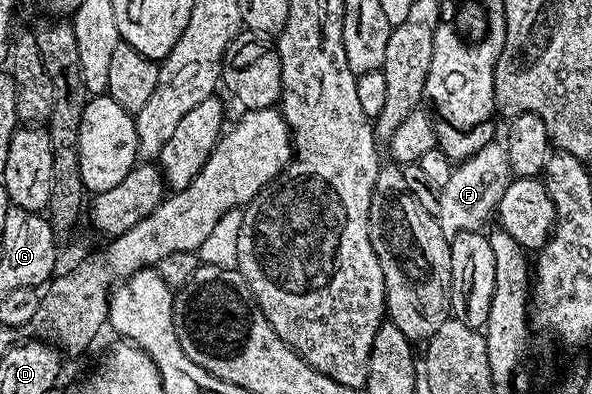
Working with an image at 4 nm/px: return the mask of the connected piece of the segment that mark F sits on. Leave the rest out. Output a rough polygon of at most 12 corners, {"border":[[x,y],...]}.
{"border":[[496,140],[453,165],[434,217],[483,231],[513,173]]}

